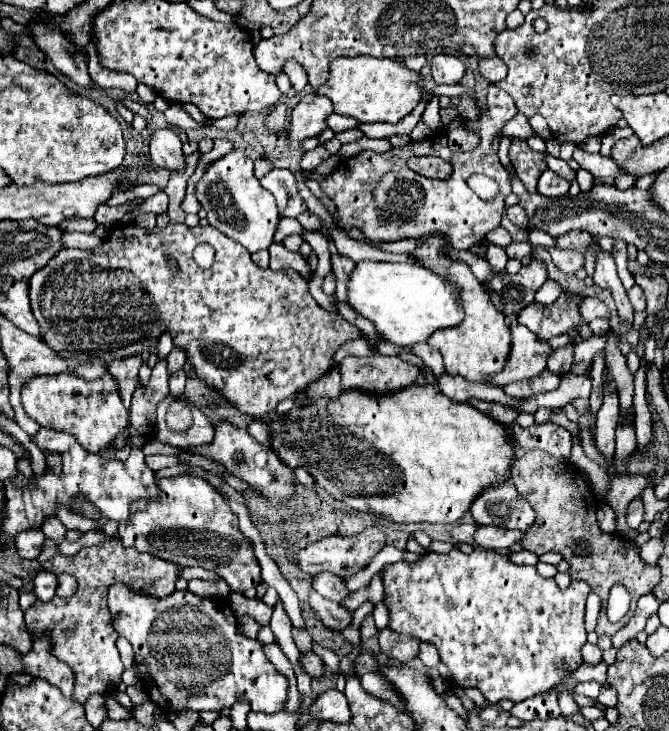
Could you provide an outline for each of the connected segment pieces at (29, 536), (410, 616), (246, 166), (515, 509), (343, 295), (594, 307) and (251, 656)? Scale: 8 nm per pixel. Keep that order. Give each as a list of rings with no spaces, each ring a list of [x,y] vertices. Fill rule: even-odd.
[[[30,528],[26,532],[20,532],[16,534],[14,538],[14,548],[16,552],[22,556],[22,558],[28,558],[28,560],[34,560],[38,556],[38,552],[42,550],[42,544],[44,544],[46,536],[36,530],[36,528]]]
[[[452,548],[446,554],[426,552],[412,566],[406,562],[384,566],[384,588],[390,628],[434,644],[456,684],[462,688],[478,688],[492,704],[502,698],[518,704],[546,694],[582,664],[580,648],[586,644],[584,604],[592,592],[584,580],[572,580],[566,590],[560,590],[554,578],[542,578],[534,566],[514,564],[506,552],[476,548],[472,554],[464,554]]]
[[[232,150],[208,166],[206,174],[196,184],[196,198],[206,210],[210,226],[240,242],[248,252],[254,254],[258,250],[270,248],[274,242],[274,232],[280,222],[276,200],[268,190],[260,186],[252,170],[252,160],[242,150]]]
[[[512,480],[482,492],[470,512],[478,524],[508,530],[528,530],[536,520],[534,508],[528,500],[522,500]]]
[[[332,256],[332,272],[336,276],[336,284],[338,284],[338,290],[336,290],[336,298],[340,302],[346,302],[348,298],[348,282],[350,282],[350,272],[356,268],[356,262],[350,260],[348,256]]]
[[[592,296],[584,298],[584,302],[580,304],[580,314],[584,316],[586,322],[596,320],[596,318],[606,318],[606,320],[610,320],[610,310],[608,310],[608,306],[606,306],[604,302],[600,302],[598,298],[592,298]]]
[[[114,584],[108,588],[108,608],[114,630],[132,644],[140,682],[148,694],[152,692],[158,708],[220,712],[242,698],[254,712],[284,710],[288,680],[268,662],[262,644],[236,628],[236,616],[226,600],[206,600],[188,590],[154,598],[126,584]]]

